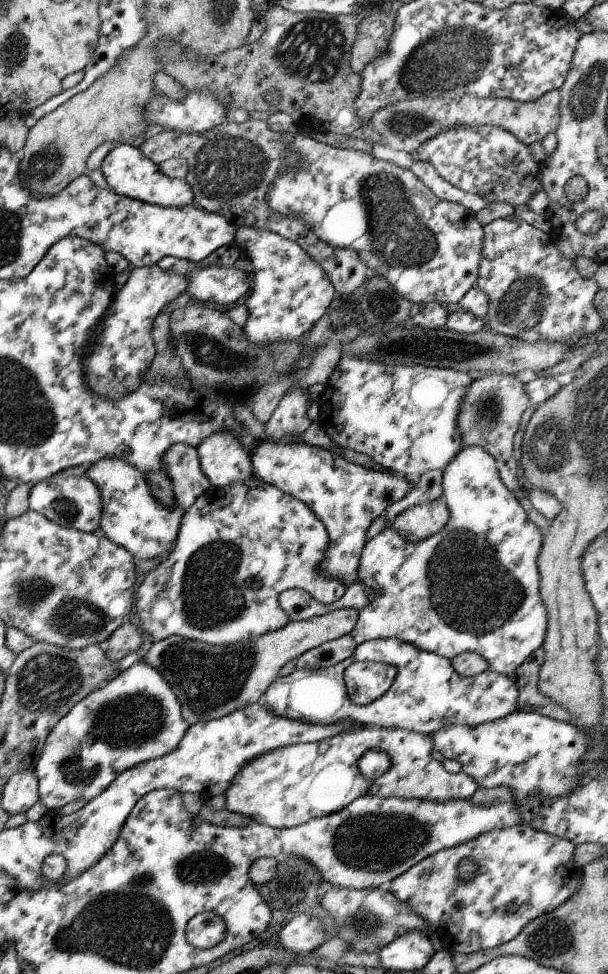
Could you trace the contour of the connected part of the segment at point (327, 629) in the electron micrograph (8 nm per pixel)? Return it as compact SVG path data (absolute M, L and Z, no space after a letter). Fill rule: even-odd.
M353 608L333 610L301 621L288 621L278 630L229 645L211 645L174 635L154 641L145 662L160 671L182 704L188 724L219 719L249 704L261 702L280 668L323 642L352 634L360 611Z

